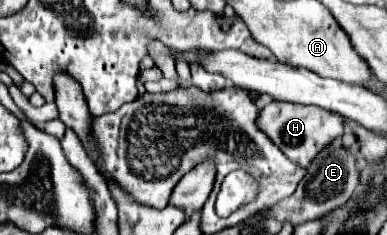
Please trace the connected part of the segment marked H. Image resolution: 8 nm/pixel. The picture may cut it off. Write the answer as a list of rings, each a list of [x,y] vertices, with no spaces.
[[[271,101],[267,107],[263,107],[257,125],[293,163],[301,167],[307,167],[319,151],[323,151],[335,137],[343,135],[341,115],[319,109],[315,105],[295,105],[287,101]]]

